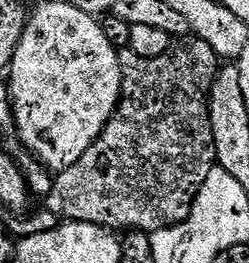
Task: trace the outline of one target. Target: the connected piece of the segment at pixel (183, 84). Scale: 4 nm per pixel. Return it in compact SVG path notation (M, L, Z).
M185 37L180 41L174 42L167 49L167 53L163 53L163 57L140 59L135 53L125 49L117 55L117 60L121 66L121 99L117 102L117 108L114 109L113 116L107 121L103 133L90 145L87 153L83 153L83 157L79 157L79 161L75 161L75 165L71 165L71 169L60 172L54 178L57 180L54 181L53 188L50 189L44 206L61 221L93 223L97 227L106 229L125 227L124 229L132 229L142 233L162 231L168 227L175 226L175 224L180 223L185 218L197 188L200 187L201 182L207 177L209 170L215 166L213 144L209 137L209 87L213 83L213 78L217 76L219 60L211 49L211 45L207 45L207 41L196 37Z

